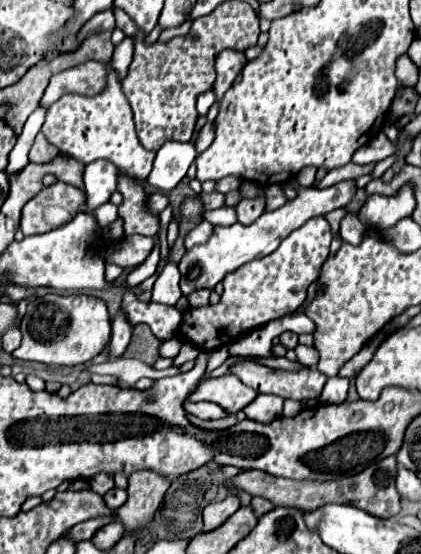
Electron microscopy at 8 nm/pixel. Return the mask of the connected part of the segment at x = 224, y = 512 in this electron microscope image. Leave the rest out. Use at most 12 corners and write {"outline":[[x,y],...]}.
{"outline":[[239,495],[203,509],[203,531],[219,527],[239,509]]}

